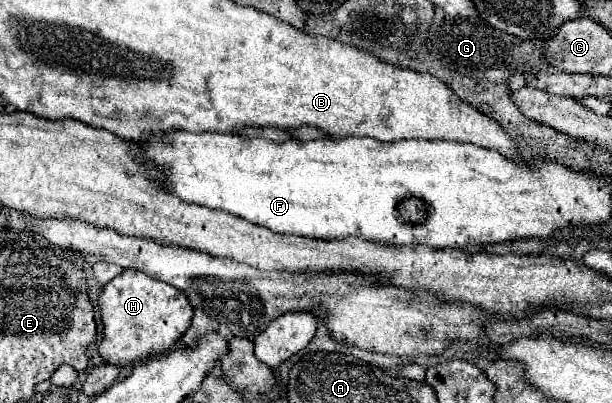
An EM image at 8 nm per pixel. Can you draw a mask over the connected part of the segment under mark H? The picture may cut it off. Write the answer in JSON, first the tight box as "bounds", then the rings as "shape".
{"bounds":[99,268,193,366],"shape":[[[135,268],[123,270],[123,274],[115,276],[99,296],[101,320],[103,320],[103,342],[99,346],[99,354],[109,364],[127,366],[129,362],[143,360],[151,356],[151,352],[167,352],[173,344],[185,334],[191,326],[193,308],[187,296],[159,282]]]}

